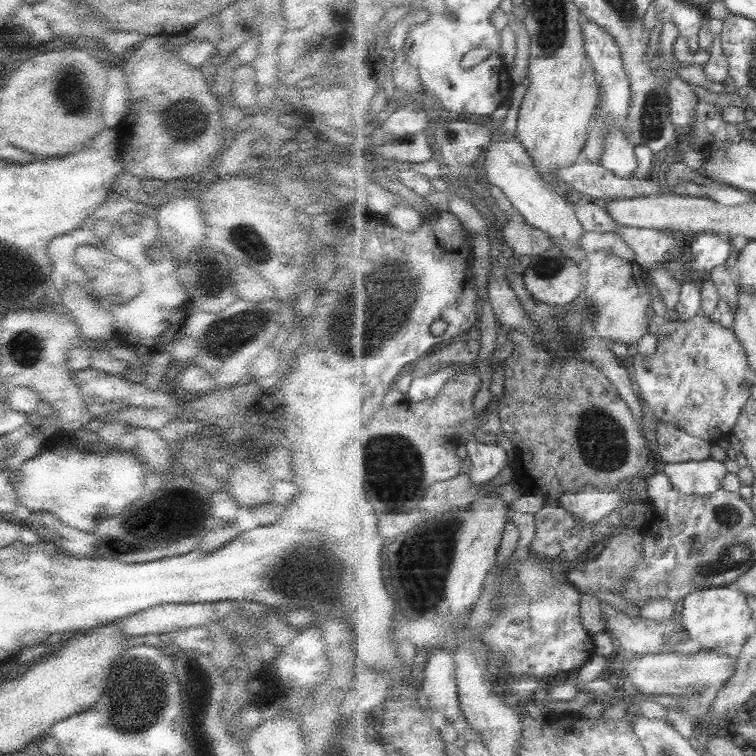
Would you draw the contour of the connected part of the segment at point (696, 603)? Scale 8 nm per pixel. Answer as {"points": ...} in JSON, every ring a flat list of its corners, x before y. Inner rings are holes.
{"points":[[738,585,712,586,692,592,681,605,684,627,692,640,698,640,702,649,723,650,730,645,745,645,755,629,755,611,750,598]]}

